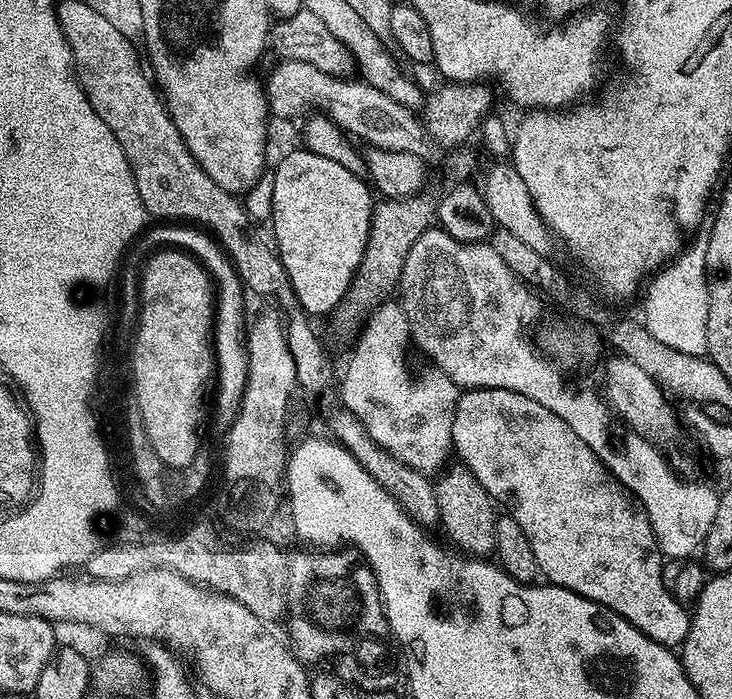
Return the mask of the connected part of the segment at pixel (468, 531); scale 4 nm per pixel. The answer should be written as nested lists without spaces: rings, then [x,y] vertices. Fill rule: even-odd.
[[[459,462],[453,465],[453,468],[445,467],[435,481],[440,515],[439,527],[444,528],[445,534],[453,540],[451,543],[461,553],[477,558],[491,557],[496,551],[494,526],[498,515],[497,505],[482,486],[482,482],[478,482],[478,478],[474,478],[474,474],[470,474],[468,468]]]

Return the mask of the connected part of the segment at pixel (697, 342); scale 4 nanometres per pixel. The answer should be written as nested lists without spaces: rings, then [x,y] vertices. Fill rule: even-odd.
[[[700,246],[687,248],[685,247],[675,258],[669,259],[647,281],[647,284],[649,283],[648,293],[644,296],[642,324],[648,328],[654,338],[665,343],[666,346],[672,346],[675,350],[684,351],[688,355],[704,356],[708,350],[706,342],[706,318],[708,317],[706,254]]]

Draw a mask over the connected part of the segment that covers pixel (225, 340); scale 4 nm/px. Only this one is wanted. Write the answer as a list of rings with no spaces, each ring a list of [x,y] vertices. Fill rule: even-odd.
[[[196,226],[160,227],[164,228],[149,227],[146,236],[152,240],[168,240],[164,242],[180,240],[179,247],[194,254],[196,259],[208,269],[218,285],[218,303],[214,308],[214,376],[218,384],[220,380],[220,389],[216,392],[216,420],[223,426],[229,426],[235,421],[236,412],[240,409],[240,400],[244,396],[244,387],[247,384],[245,293],[242,291],[240,278],[236,274],[236,269],[232,267],[232,261],[207,231]]]

